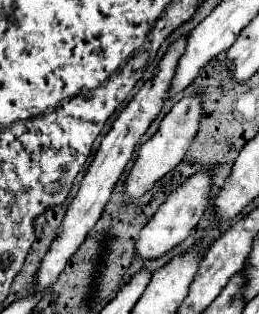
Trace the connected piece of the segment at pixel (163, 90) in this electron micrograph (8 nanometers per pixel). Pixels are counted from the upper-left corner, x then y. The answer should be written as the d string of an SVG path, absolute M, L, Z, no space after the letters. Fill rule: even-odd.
M180 37L176 39L168 51L164 53L164 57L160 59L156 71L154 71L154 77L150 81L146 81L142 85L142 89L132 97L132 101L122 109L122 113L116 117L116 121L112 123L112 129L106 133L106 137L102 139L100 143L100 149L96 151L96 157L92 161L92 165L88 167L88 173L86 177L82 179L80 183L80 191L78 195L72 199L68 211L66 211L66 217L62 221L62 227L58 229L58 235L54 239L54 243L50 245L46 257L42 259L40 263L40 269L36 273L36 281L38 281L38 289L48 289L56 277L62 273L62 269L66 267L70 255L74 255L74 251L82 245L82 241L86 239L86 235L90 233L90 229L96 225L96 221L100 219L120 175L124 173L124 167L128 165L128 161L134 157L134 149L136 145L140 143L142 135L148 131L150 123L160 115L168 95L170 95L170 89L172 89L172 79L176 75L176 69L178 69L178 61L182 57L182 53L186 51L186 41L188 37Z

